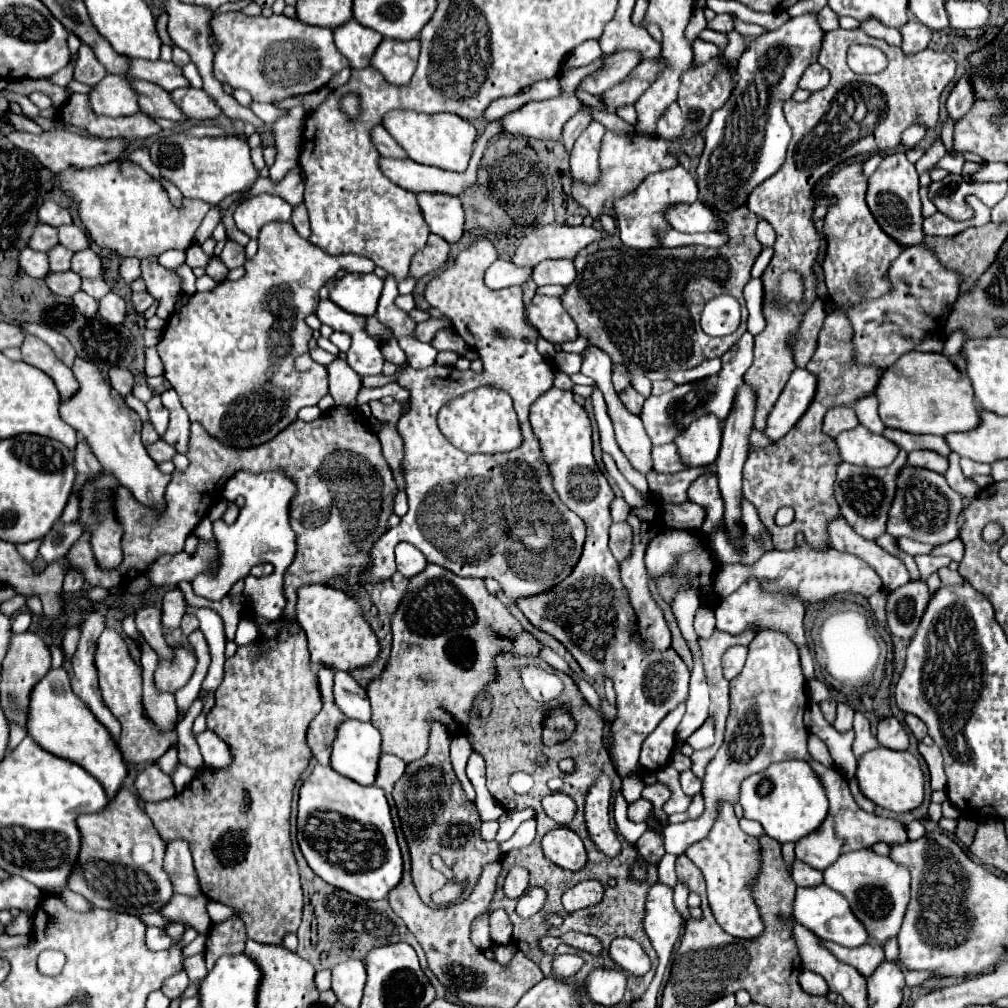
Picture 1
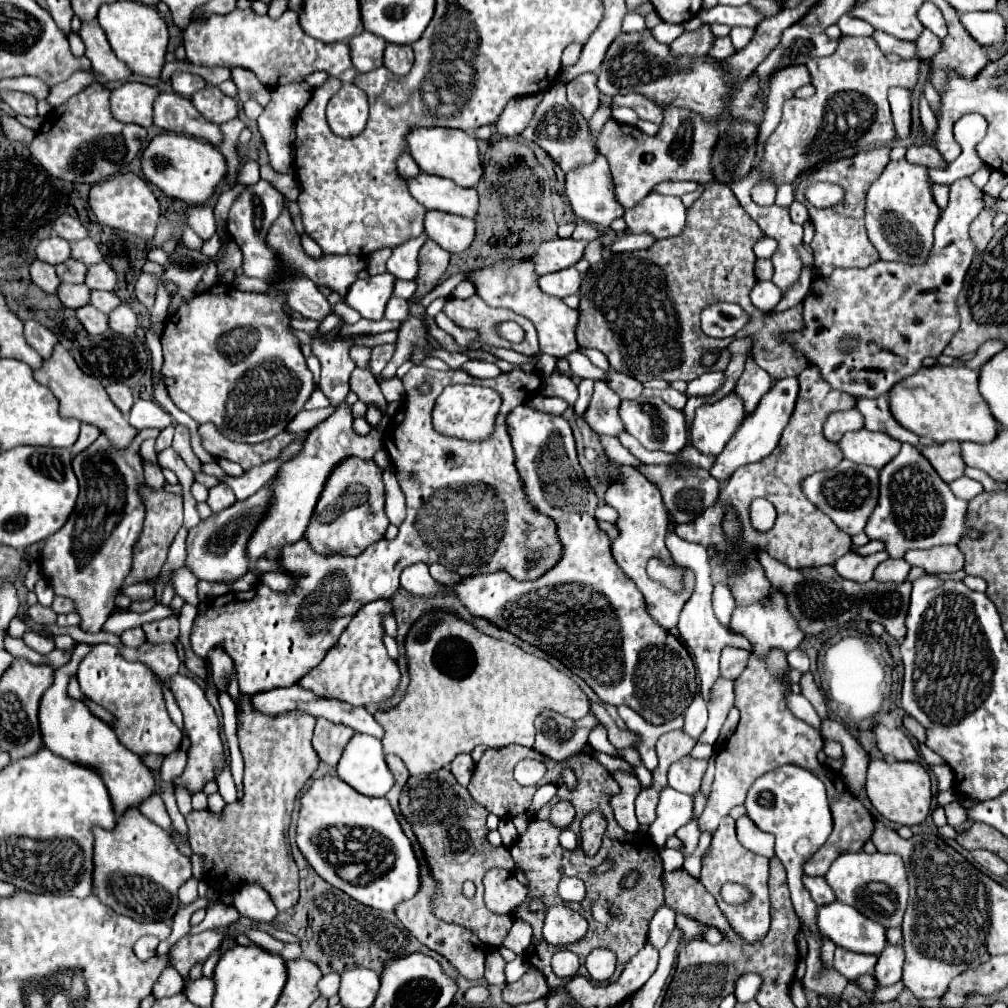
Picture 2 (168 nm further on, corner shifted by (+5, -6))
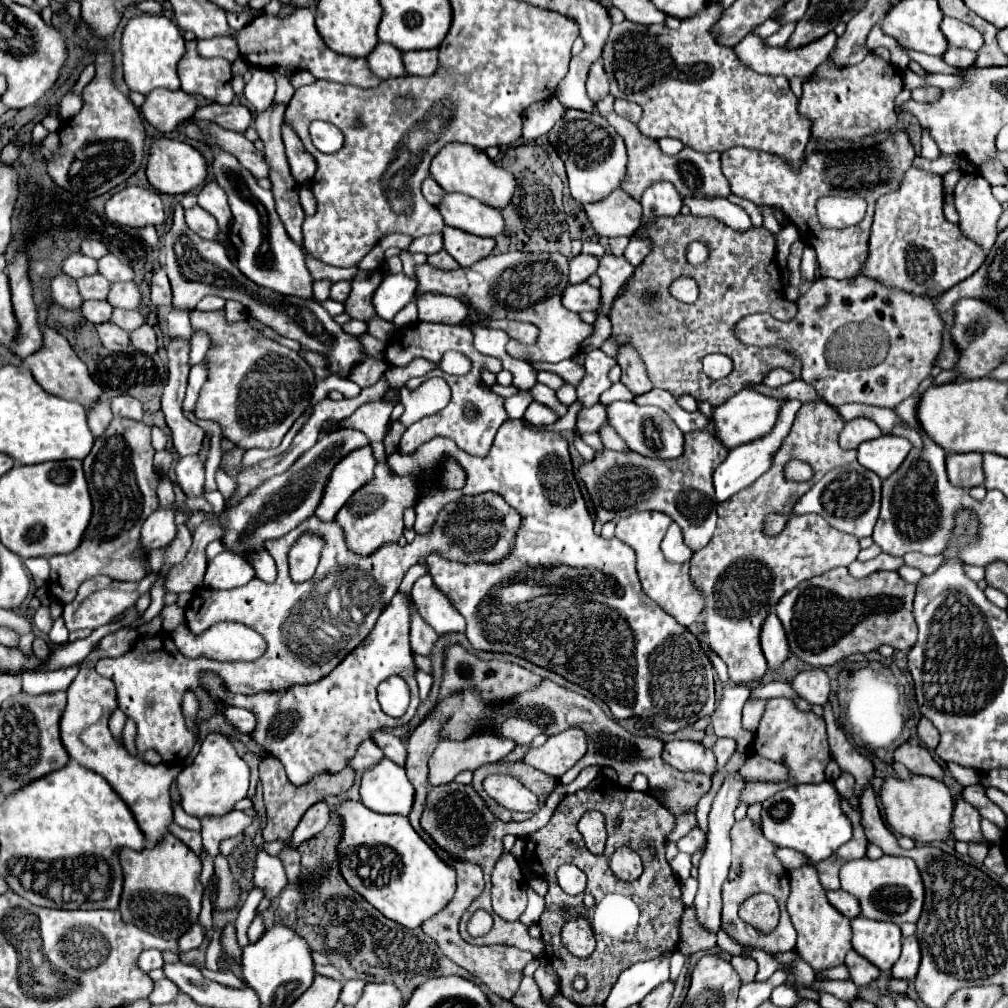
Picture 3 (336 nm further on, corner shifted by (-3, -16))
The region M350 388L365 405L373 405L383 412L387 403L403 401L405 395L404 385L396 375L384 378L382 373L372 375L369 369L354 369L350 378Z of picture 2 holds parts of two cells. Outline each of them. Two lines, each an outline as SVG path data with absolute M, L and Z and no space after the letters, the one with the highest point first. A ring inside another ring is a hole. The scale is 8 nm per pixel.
M354 369L350 378L350 388L365 405L373 405L383 412L387 408L379 382L375 380L375 375L372 375L369 369Z
M381 373L375 374L375 380L379 382L381 392L387 403L403 401L405 391L400 378L397 378L396 375L391 378L384 378Z

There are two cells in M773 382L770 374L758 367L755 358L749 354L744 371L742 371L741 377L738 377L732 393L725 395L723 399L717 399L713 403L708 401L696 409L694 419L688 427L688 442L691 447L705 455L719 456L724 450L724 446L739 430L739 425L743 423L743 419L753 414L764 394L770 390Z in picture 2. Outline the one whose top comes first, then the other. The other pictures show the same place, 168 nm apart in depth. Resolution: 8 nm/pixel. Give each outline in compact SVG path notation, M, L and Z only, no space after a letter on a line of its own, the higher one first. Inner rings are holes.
M749 354L744 371L742 371L741 377L738 377L732 390L732 393L742 399L745 406L745 417L753 414L764 394L770 390L773 382L770 374L758 367L755 358Z
M734 393L713 403L708 401L695 411L688 427L688 442L698 452L717 457L739 430L743 419L745 406Z

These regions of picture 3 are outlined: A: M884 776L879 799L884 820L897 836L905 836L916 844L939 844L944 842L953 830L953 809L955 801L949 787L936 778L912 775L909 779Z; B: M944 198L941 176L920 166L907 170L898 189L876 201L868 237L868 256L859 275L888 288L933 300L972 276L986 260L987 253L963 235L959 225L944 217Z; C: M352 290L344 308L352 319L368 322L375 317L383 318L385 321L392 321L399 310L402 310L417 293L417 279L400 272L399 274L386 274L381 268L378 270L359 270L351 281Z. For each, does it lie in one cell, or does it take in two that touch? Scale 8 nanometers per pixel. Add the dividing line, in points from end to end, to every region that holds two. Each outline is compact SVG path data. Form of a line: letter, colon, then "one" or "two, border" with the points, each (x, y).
A: one
B: one
C: two, border (386, 274), (372, 297), (377, 316)

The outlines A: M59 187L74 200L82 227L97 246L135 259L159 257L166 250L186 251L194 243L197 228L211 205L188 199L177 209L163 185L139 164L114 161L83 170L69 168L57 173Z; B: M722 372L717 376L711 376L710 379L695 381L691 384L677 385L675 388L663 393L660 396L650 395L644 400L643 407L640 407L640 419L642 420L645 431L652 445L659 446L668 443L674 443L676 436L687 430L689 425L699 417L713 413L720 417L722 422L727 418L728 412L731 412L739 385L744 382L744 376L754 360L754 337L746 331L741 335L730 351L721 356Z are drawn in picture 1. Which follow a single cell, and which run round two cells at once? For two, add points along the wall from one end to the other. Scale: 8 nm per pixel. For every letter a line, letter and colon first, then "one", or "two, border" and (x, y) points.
A: one
B: one

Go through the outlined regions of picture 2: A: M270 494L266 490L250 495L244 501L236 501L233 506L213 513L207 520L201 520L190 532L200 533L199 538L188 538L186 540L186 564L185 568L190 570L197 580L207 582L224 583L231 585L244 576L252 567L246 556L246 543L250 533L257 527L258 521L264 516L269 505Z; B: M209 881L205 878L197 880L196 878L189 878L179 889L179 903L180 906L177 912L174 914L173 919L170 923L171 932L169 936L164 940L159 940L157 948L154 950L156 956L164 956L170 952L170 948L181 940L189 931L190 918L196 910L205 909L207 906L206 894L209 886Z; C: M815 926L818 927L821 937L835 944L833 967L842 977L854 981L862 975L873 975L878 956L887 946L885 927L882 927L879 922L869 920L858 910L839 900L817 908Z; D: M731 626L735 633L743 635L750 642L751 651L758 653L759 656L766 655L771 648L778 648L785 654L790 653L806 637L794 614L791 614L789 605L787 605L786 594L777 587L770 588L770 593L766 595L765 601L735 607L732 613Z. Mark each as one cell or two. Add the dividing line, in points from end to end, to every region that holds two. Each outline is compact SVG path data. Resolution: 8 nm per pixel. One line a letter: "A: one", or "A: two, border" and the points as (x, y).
A: one
B: two, border (199, 881), (197, 884), (197, 897), (190, 903), (180, 905)
C: two, border (836, 947), (839, 946), (849, 951), (861, 953), (873, 953), (877, 956)
D: one

